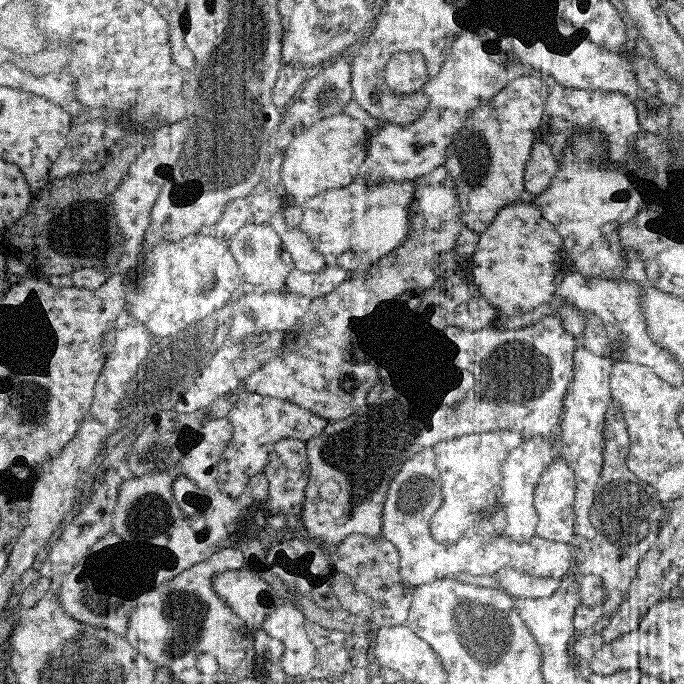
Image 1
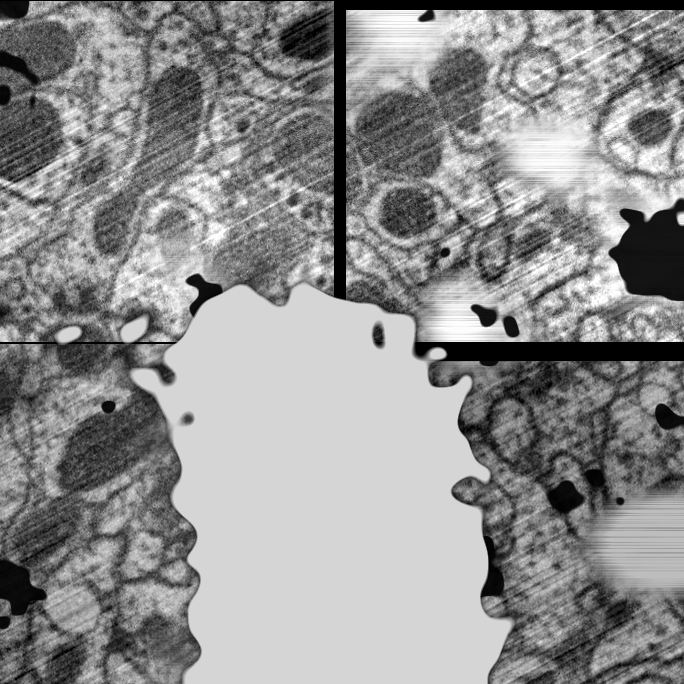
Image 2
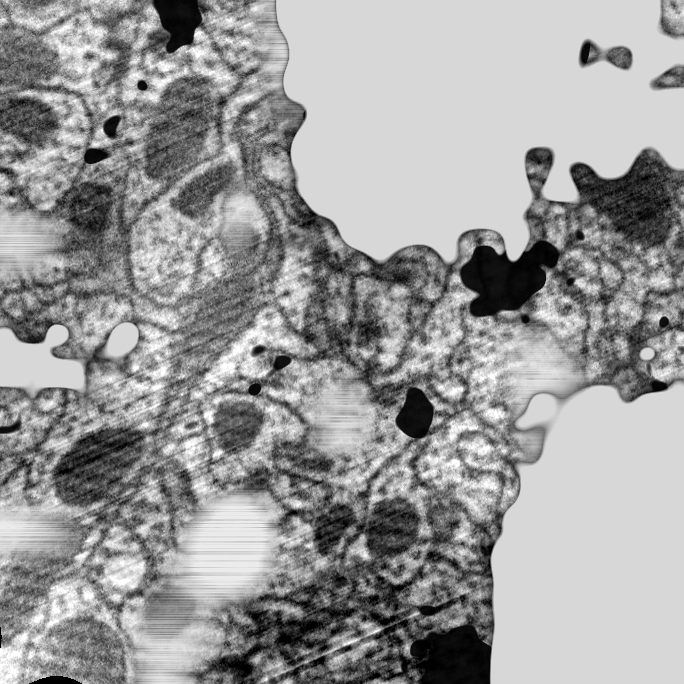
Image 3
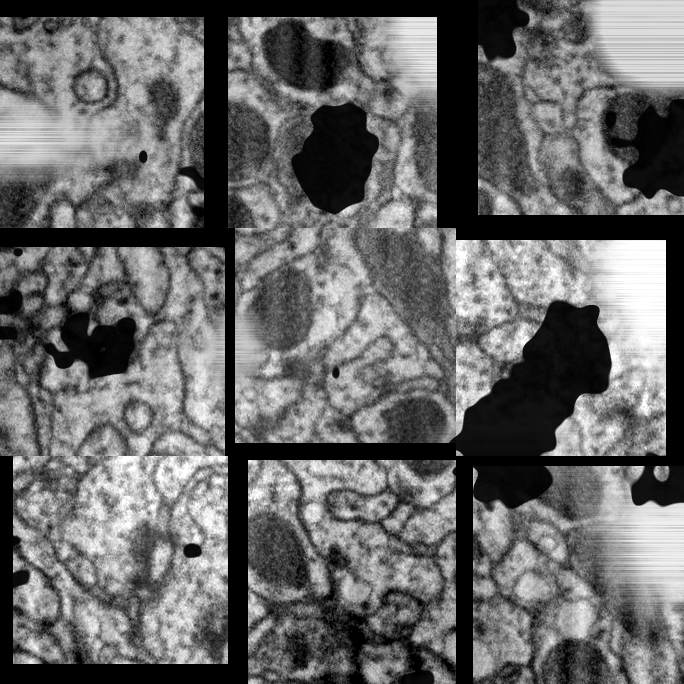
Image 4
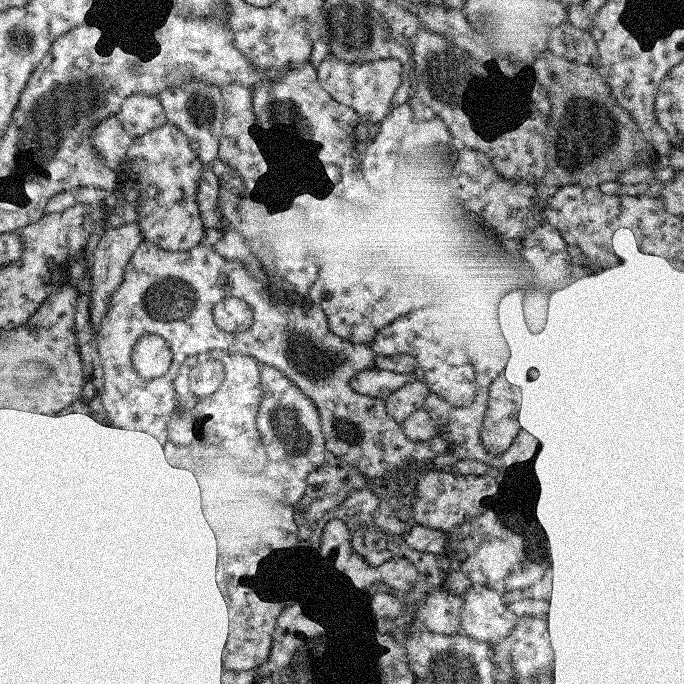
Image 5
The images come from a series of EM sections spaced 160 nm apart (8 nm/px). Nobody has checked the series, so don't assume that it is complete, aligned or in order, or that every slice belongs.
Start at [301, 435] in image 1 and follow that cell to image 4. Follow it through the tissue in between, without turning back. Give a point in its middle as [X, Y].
[408, 433]

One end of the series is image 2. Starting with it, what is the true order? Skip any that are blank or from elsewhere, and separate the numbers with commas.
2, 4, 3, 5, 1

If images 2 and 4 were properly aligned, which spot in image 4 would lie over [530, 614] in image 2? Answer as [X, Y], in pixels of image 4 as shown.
[132, 578]

